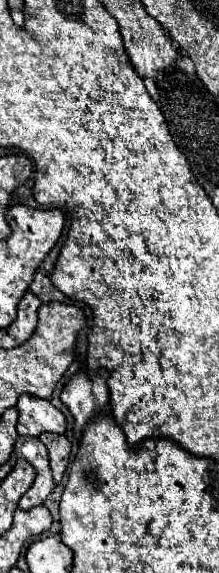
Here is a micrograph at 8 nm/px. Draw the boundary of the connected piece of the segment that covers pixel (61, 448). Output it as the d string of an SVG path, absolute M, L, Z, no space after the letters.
M43 434L43 436L39 436L39 440L49 450L49 462L51 462L53 478L55 478L55 484L59 484L61 478L63 478L63 474L65 474L65 468L69 464L71 442L63 434Z

